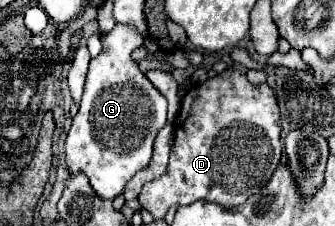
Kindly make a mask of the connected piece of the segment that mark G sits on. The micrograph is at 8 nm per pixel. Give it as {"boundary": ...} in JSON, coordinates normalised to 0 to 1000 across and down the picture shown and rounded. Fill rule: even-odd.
{"boundary":[[[346,102],[340,128],[304,164],[304,235],[269,270],[257,385],[245,420],[245,465],[233,509],[215,535],[209,588],[197,606],[197,748],[209,765],[245,765],[263,783],[275,836],[304,881],[340,881],[364,854],[370,819],[400,783],[406,757],[430,748],[454,704],[454,633],[466,588],[496,553],[496,429],[436,350],[436,332],[412,305],[406,270],[394,270],[394,226],[430,199],[430,164],[400,137],[400,119]]]}

